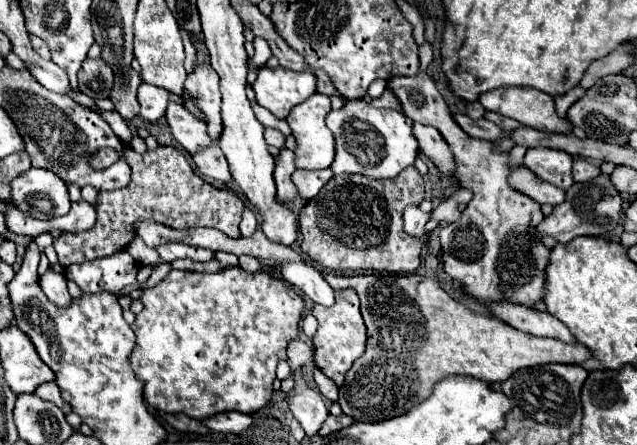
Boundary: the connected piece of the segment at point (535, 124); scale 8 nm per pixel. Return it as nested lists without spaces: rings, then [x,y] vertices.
[[[531,87],[493,89],[481,95],[479,103],[487,111],[511,117],[521,125],[537,131],[561,133],[561,135],[569,135],[573,131],[573,125],[557,115],[553,97]]]

